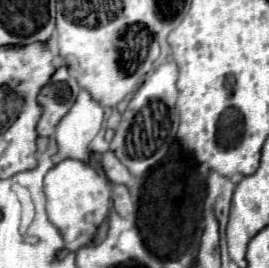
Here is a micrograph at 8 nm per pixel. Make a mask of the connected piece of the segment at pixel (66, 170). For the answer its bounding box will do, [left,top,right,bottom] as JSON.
[45,160,111,252]

